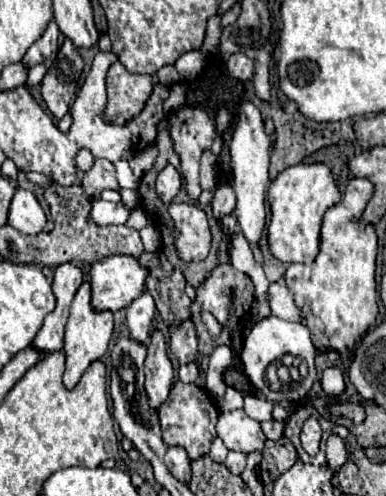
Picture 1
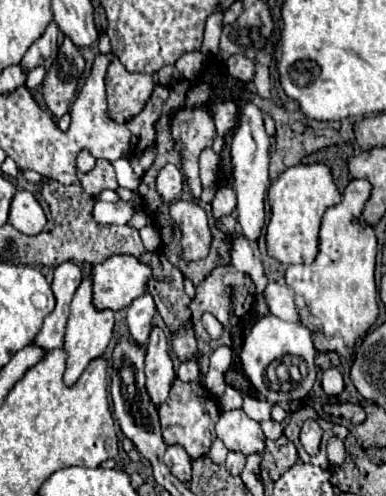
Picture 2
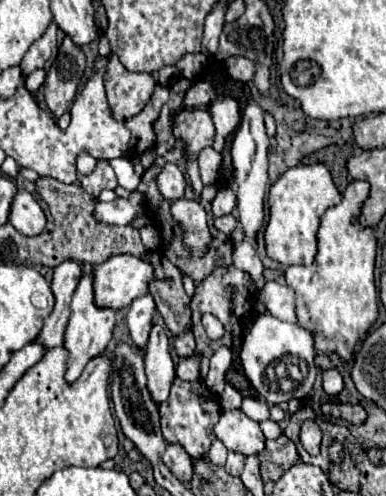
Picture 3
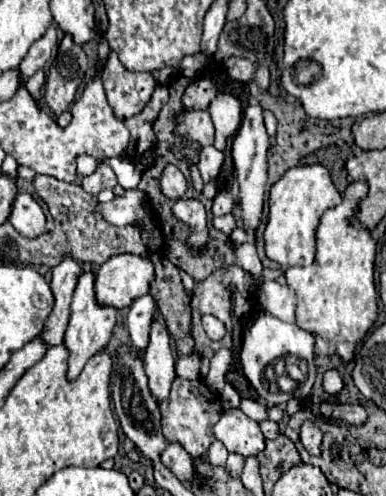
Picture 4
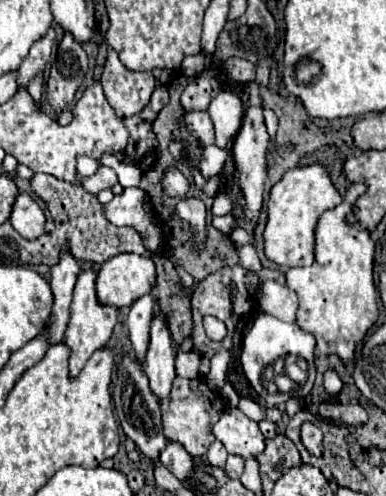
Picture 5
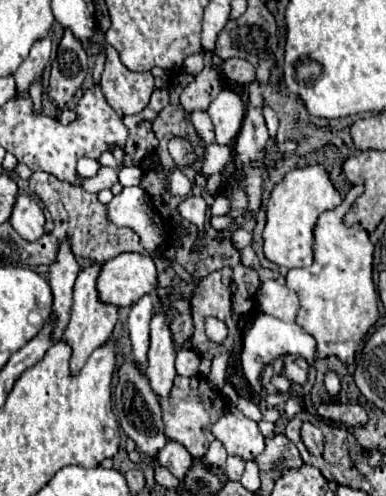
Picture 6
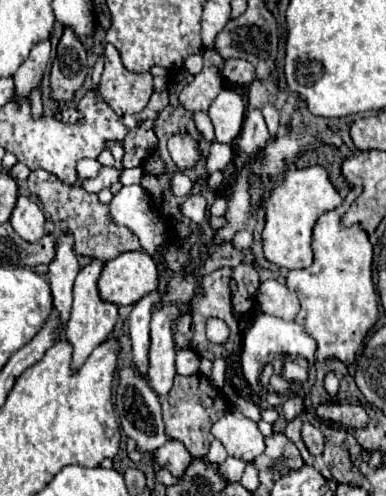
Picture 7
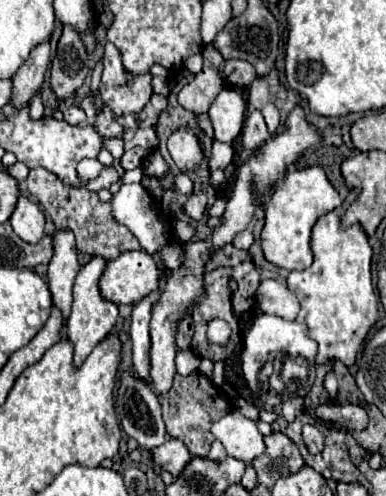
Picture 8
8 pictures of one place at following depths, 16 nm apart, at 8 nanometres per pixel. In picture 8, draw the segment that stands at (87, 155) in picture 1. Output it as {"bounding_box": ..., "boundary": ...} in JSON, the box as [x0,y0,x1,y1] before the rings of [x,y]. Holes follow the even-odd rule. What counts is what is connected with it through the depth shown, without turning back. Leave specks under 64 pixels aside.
{"bounding_box":[78,158,104,182],"boundary":[[[84,158],[84,160],[78,162],[78,176],[80,176],[82,182],[84,180],[92,180],[92,178],[96,178],[100,174],[100,168],[104,168],[104,166],[98,160]]]}

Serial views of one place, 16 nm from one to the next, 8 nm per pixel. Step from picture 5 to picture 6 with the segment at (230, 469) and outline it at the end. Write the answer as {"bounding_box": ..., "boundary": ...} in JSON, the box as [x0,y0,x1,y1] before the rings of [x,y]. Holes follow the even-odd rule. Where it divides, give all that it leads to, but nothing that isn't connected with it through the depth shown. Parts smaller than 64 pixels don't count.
{"bounding_box":[222,456,244,480],"boundary":[[[228,456],[226,464],[222,466],[224,474],[230,478],[230,480],[240,480],[242,472],[244,472],[244,460],[238,458],[238,456]]]}

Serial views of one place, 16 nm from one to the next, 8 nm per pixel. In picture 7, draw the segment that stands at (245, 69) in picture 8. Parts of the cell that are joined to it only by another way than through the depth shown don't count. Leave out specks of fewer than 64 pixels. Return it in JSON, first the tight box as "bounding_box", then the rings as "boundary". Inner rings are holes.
{"bounding_box":[224,60,256,86],"boundary":[[[226,60],[224,62],[224,76],[230,82],[240,84],[240,86],[246,86],[246,84],[250,84],[250,82],[256,80],[254,66],[248,64],[246,60]]]}

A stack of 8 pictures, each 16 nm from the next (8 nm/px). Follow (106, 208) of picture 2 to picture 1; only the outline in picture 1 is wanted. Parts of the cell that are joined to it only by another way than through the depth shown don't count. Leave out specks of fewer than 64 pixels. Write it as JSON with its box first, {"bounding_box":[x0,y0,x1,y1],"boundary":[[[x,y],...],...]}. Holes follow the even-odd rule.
{"bounding_box":[90,198,130,226],"boundary":[[[96,198],[92,202],[92,210],[90,210],[90,220],[96,226],[108,226],[108,224],[124,224],[130,216],[130,210],[120,202],[120,204],[112,204],[106,202],[102,198]]]}

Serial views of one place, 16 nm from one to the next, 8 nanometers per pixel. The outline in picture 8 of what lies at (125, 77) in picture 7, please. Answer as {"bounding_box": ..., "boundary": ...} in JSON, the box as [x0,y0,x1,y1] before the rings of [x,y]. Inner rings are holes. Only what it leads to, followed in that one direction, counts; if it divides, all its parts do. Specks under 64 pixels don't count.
{"bounding_box":[100,44,152,114],"boundary":[[[114,44],[104,46],[104,72],[100,84],[102,100],[116,114],[140,112],[152,96],[152,76],[134,76],[122,66],[120,52]]]}

